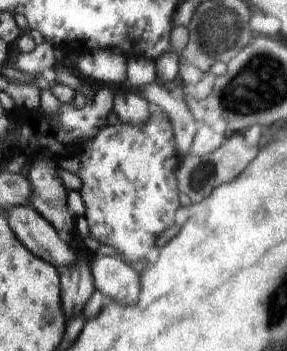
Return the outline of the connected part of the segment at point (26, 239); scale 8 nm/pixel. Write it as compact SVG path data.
M30 205L16 206L8 210L10 228L18 240L40 260L54 264L56 268L76 266L77 254L59 237L57 230Z

